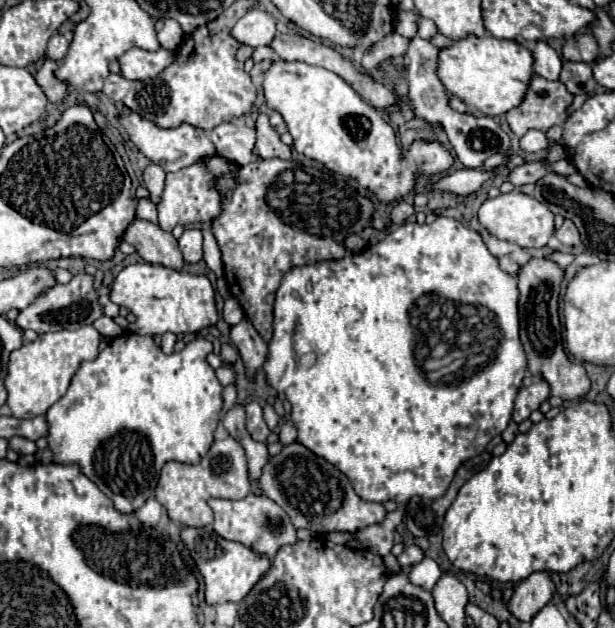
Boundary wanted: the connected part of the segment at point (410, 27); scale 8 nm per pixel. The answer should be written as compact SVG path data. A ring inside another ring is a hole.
M400 12L398 24L396 24L396 32L402 34L404 38L416 36L416 16L412 12Z

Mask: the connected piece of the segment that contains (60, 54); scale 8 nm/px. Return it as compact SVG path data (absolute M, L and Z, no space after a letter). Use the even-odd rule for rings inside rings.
M72 33L68 34L54 34L50 40L48 40L48 48L46 48L46 56L52 58L52 60L62 60L68 52L68 46L72 41Z

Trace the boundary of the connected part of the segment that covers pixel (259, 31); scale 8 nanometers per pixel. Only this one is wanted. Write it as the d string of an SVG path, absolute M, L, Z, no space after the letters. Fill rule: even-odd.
M252 8L248 14L244 14L236 26L232 28L232 36L248 46L264 46L270 44L276 36L276 20L272 14L260 8Z

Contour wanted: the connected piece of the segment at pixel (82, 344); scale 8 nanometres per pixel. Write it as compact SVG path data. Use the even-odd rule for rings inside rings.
M84 326L78 330L60 330L38 336L34 342L26 342L10 354L8 374L4 386L8 390L6 404L16 418L34 418L44 414L64 392L84 360L94 360L98 356L100 334L94 326Z

